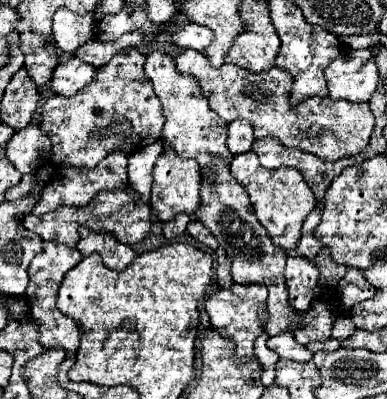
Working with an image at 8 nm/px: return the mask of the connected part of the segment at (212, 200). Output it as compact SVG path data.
M218 160L214 166L216 174L208 180L202 180L202 206L198 208L198 220L216 236L220 246L226 250L232 260L232 278L236 284L264 284L270 292L268 296L268 324L266 334L276 336L282 332L294 332L304 324L306 312L296 312L288 304L288 286L284 280L286 250L272 244L266 228L256 220L248 194L232 178L228 164Z

